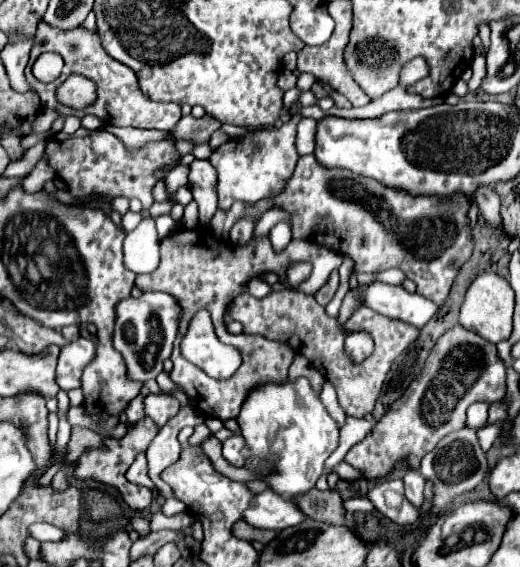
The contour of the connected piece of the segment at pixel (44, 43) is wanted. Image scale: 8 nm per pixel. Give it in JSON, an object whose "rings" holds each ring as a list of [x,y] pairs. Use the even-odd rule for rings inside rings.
{"rings":[[[44,21],[38,25],[38,31],[36,31],[36,37],[34,37],[34,45],[32,45],[32,51],[30,51],[30,61],[28,61],[28,67],[26,67],[26,79],[28,83],[36,89],[40,101],[42,101],[42,107],[44,109],[54,109],[58,111],[58,117],[56,121],[52,123],[52,133],[60,133],[62,127],[64,127],[64,119],[68,115],[76,115],[78,119],[84,117],[84,115],[96,115],[102,123],[106,125],[116,125],[116,127],[142,127],[142,129],[164,129],[164,131],[172,131],[176,127],[176,123],[180,121],[180,105],[176,103],[156,103],[156,101],[150,101],[146,99],[142,93],[140,93],[140,87],[138,87],[138,79],[136,75],[132,73],[130,67],[124,67],[122,63],[118,63],[116,59],[112,59],[104,49],[102,49],[102,43],[100,43],[100,37],[96,35],[96,31],[86,31],[84,27],[76,27],[72,31],[58,31],[50,25],[46,25]],[[46,51],[52,51],[52,53],[58,53],[62,55],[64,59],[64,69],[60,73],[60,77],[52,83],[42,83],[38,81],[34,75],[32,75],[32,65],[34,61],[46,53]],[[70,73],[80,73],[88,79],[92,79],[96,85],[98,85],[98,103],[94,103],[92,107],[88,109],[82,109],[82,111],[76,111],[76,109],[68,109],[68,107],[58,107],[58,101],[56,101],[56,87],[70,75]]]}

